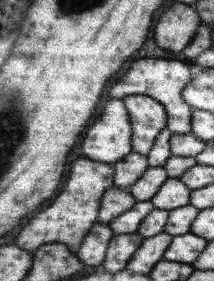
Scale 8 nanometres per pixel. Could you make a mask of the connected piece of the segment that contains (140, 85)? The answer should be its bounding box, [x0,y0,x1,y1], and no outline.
[108,58,194,134]

